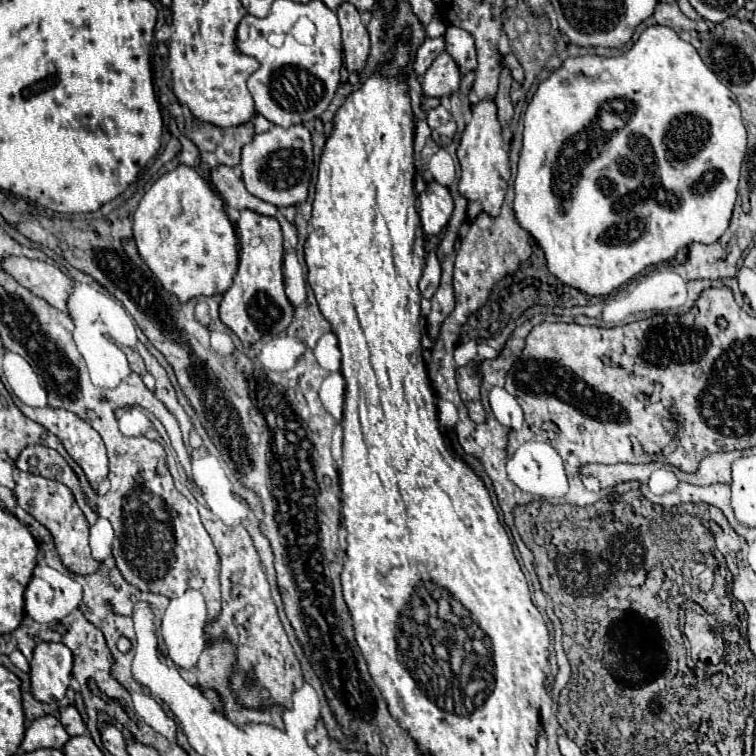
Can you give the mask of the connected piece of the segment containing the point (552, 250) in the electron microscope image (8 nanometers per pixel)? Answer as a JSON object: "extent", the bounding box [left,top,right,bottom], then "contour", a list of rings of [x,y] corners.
{"extent":[515,26,747,296],"contour":[[[649,26],[641,32],[639,40],[621,56],[599,58],[599,56],[579,56],[567,58],[565,64],[555,70],[547,80],[543,80],[527,106],[525,112],[525,132],[523,148],[519,158],[519,172],[515,178],[515,218],[535,242],[541,246],[547,258],[547,268],[563,284],[573,286],[589,296],[607,296],[631,278],[635,278],[645,268],[671,260],[679,248],[693,242],[713,244],[729,228],[733,206],[737,200],[737,182],[741,162],[747,150],[747,132],[741,118],[739,104],[731,98],[729,88],[725,88],[719,78],[705,66],[697,50],[681,40],[667,26]]]}

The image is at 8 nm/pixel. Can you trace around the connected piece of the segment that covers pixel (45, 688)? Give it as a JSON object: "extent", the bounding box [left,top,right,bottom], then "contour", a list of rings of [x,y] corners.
{"extent":[29,642,73,702],"contour":[[[41,642],[33,650],[29,662],[31,670],[31,694],[39,702],[61,700],[69,686],[73,654],[65,644]]]}

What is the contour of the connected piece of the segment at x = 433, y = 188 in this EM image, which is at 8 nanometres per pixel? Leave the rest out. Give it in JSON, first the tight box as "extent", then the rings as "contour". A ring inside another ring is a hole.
{"extent":[419,182,453,236],"contour":[[[429,182],[425,192],[419,194],[419,204],[421,204],[419,216],[425,234],[429,236],[439,234],[453,212],[453,200],[449,190],[437,182]]]}

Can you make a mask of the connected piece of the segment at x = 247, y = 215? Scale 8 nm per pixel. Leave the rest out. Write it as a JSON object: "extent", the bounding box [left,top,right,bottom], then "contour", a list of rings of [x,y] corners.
{"extent":[219,210,293,348],"contour":[[[241,210],[237,220],[239,240],[241,240],[241,256],[239,256],[239,270],[233,280],[233,286],[225,292],[219,316],[221,322],[237,334],[241,344],[249,348],[265,334],[283,332],[293,316],[293,306],[285,296],[283,286],[283,236],[279,222],[269,216],[255,214],[251,210]]]}

